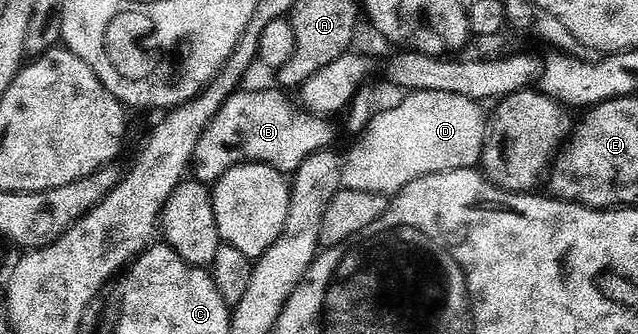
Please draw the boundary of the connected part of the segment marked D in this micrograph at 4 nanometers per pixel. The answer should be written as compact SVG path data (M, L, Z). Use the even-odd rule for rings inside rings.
M415 91L404 96L402 103L397 103L394 107L389 107L386 111L378 110L372 121L367 125L367 129L359 136L356 136L353 148L349 151L347 158L341 164L341 185L346 191L362 191L363 193L379 193L380 195L394 196L397 192L411 185L411 181L422 179L428 175L442 175L448 171L458 171L459 169L473 169L481 163L481 154L485 148L485 133L487 130L487 115L481 112L482 104L475 99L459 97L455 93L423 93Z

